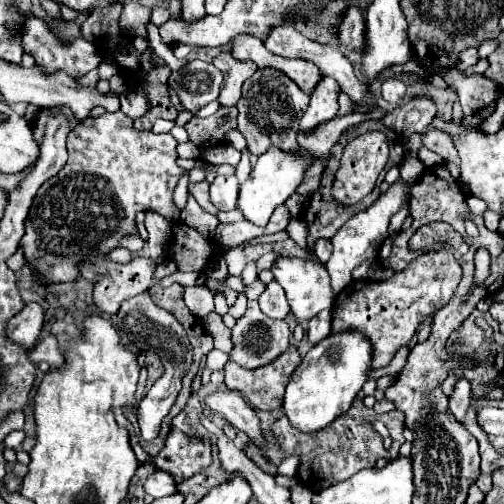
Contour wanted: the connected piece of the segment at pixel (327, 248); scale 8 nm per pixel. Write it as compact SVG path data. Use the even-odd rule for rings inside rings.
M317 240L314 246L314 254L321 262L325 264L332 254L332 249L330 240Z

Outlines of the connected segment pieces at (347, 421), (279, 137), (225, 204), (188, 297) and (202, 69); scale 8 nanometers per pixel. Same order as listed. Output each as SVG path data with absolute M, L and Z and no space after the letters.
M357 398L353 402L353 406L343 414L339 416L339 420L335 420L331 426L319 430L319 432L311 432L311 434L305 434L305 432L299 432L297 428L291 428L291 422L281 416L275 424L273 424L273 432L277 434L285 454L297 454L301 456L301 466L299 466L299 472L297 472L297 478L307 482L307 486L313 490L313 492L319 492L323 488L329 488L331 484L337 484L337 482L343 482L347 478L351 478L355 472L363 470L363 468L373 468L375 462L381 458L387 458L387 454L393 458L397 458L399 454L399 446L405 442L403 438L403 428L405 428L405 422L403 422L403 416L399 410L391 410L387 414L383 414L383 424L389 428L391 432L391 438L393 438L393 444L391 444L391 450L385 450L381 448L381 436L379 432L373 428L373 422L379 420L377 414L369 408L363 406L363 402Z
M259 68L249 80L245 80L241 100L237 102L237 110L239 110L237 130L245 136L249 152L259 156L267 152L269 146L295 150L299 120L307 110L307 104L309 104L309 96L303 90L299 90L299 86L291 78L287 78L283 72L275 68L263 68L263 70Z
M217 176L209 194L219 210L233 210L239 198L239 180L235 176Z
M203 284L185 288L185 304L195 316L205 318L213 310L213 292Z
M191 60L169 76L169 88L177 92L181 106L191 112L197 112L215 100L219 96L221 84L223 72L219 72L211 62L203 60Z

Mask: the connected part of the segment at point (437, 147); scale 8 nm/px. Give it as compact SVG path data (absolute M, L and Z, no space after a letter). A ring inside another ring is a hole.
M427 126L427 134L423 136L423 146L431 148L433 152L445 156L447 160L455 160L455 148L453 148L453 138L445 130Z

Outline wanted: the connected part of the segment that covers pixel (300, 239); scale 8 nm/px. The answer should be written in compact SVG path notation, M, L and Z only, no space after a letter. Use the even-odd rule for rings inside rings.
M297 218L293 224L289 224L287 232L289 232L289 236L295 238L295 242L299 246L305 248L305 222L301 218Z

